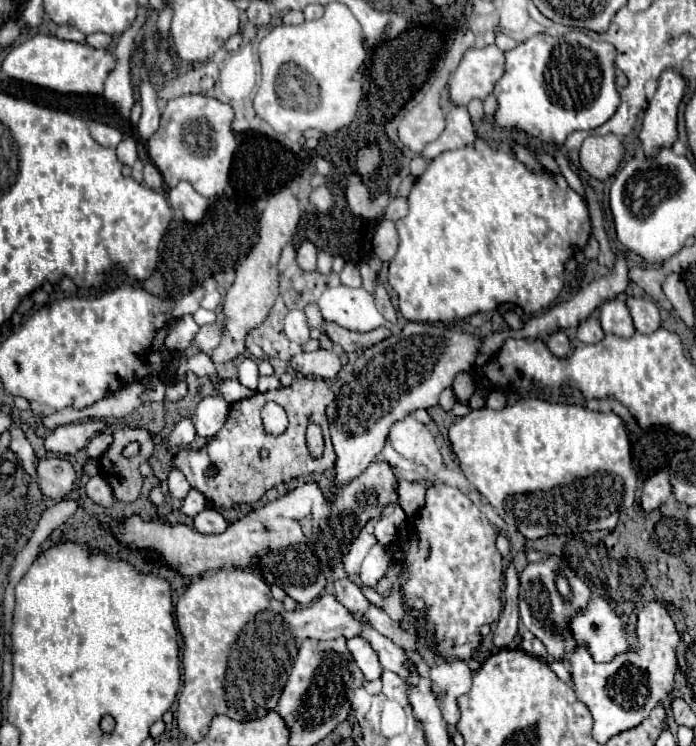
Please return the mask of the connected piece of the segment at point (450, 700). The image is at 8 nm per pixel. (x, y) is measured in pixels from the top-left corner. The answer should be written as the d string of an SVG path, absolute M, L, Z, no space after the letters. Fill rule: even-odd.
M440 661L430 669L430 679L434 681L434 691L440 697L444 721L448 725L456 725L460 719L456 699L470 691L472 671L464 661Z

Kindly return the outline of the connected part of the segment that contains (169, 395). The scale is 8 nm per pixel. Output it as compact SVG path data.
M172 381L170 385L168 385L168 391L166 391L166 399L170 401L182 401L182 397L186 395L186 383L184 381Z

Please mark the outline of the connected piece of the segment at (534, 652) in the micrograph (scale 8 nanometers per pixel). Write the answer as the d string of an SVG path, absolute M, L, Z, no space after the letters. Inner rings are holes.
M534 638L529 641L521 640L519 648L522 649L527 654L532 655L532 656L540 657L543 659L546 659L548 656L545 646L537 638Z

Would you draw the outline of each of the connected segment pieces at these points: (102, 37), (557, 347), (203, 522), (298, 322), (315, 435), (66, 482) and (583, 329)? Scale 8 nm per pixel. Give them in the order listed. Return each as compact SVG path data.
M92 33L92 35L86 37L86 43L92 45L92 47L96 47L96 49L100 49L100 47L108 49L112 45L112 37L106 35L106 33Z
M562 331L552 333L552 335L548 337L546 345L548 345L548 349L550 349L554 355L558 355L558 357L566 357L566 355L570 353L570 341L568 341L566 333L562 333Z
M204 509L202 513L198 513L198 517L194 517L194 527L200 533L216 535L216 533L224 533L228 529L228 523L216 509Z
M292 309L288 311L288 315L284 317L284 333L290 341L302 345L310 339L310 327L306 323L306 315L304 311L298 311L298 309Z
M308 425L307 433L310 433L310 439L308 439L308 449L310 449L310 453L312 453L314 457L322 455L324 445L322 445L322 433L320 433L320 427Z
M42 457L36 459L36 479L44 495L52 497L54 501L60 501L72 491L76 473L66 459Z
M588 317L586 321L582 321L578 325L578 335L576 335L582 343L598 343L604 337L604 331L600 327L598 317Z

